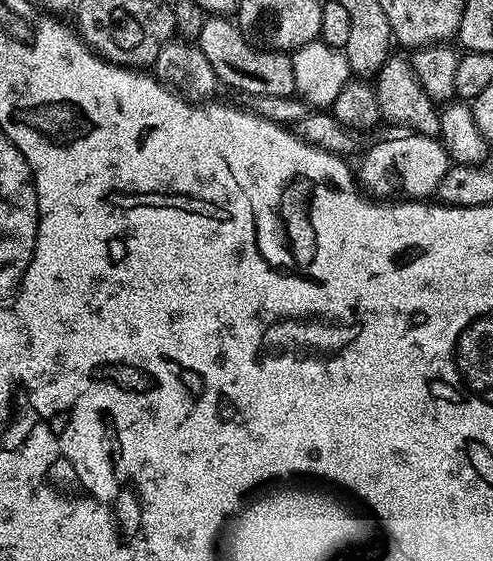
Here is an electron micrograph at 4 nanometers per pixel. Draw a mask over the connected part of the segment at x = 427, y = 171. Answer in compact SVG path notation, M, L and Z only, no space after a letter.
M422 134L399 135L403 136L383 140L362 153L363 161L359 168L357 164L358 183L375 198L423 200L434 197L437 186L453 167L453 161L442 139Z

